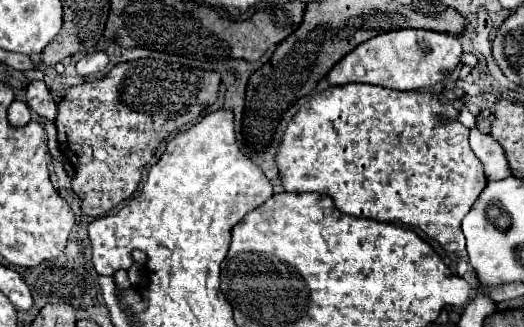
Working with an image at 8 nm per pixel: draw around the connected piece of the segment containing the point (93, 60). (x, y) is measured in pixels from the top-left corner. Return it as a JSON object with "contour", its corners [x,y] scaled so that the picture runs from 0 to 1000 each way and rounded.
{"contour":[[[179,162],[172,174],[160,174],[156,187],[149,187],[145,199],[145,217],[153,229],[172,229],[172,223],[183,223],[183,217],[195,217],[206,193],[206,168],[202,162]]]}

